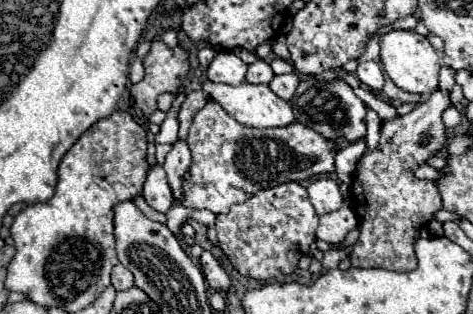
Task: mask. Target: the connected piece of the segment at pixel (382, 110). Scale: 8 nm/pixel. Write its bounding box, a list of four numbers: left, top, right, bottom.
[355,87,397,121]

